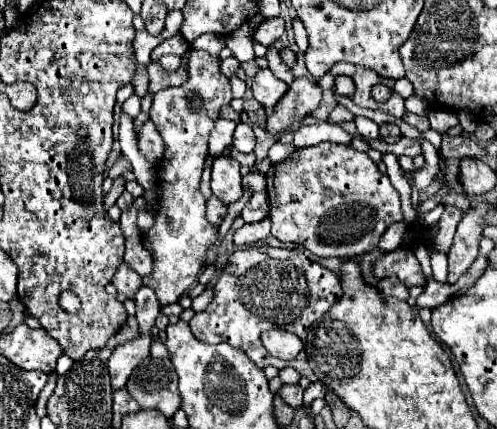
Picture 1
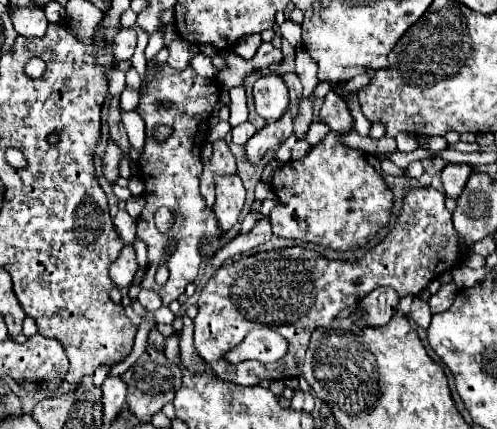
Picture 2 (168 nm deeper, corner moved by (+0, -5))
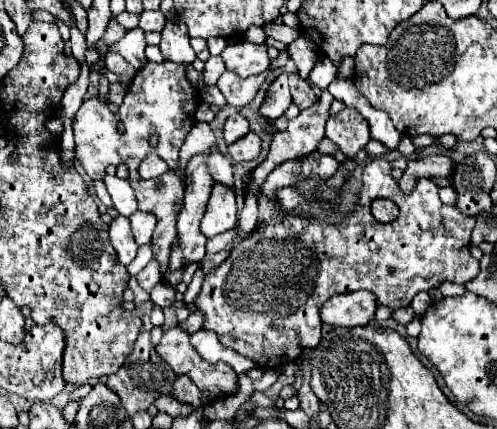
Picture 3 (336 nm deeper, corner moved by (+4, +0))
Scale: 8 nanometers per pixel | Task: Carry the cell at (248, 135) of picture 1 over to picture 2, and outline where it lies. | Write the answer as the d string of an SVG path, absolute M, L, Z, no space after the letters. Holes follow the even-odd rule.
M245 122L245 124L239 124L239 126L235 126L235 128L231 130L231 140L233 140L235 144L243 146L255 132L257 132L257 128L255 128L251 122Z

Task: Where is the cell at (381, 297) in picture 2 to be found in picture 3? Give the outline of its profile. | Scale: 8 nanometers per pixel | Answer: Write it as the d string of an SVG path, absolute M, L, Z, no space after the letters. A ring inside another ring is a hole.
M355 291L347 295L335 295L323 305L321 319L333 327L357 327L369 325L377 311L377 299L371 291Z

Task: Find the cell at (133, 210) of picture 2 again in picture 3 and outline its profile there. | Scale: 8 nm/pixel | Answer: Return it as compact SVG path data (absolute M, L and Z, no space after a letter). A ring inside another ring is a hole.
M125 215L115 217L109 227L109 237L111 237L111 243L117 251L117 261L121 265L129 265L137 255L137 243L131 233L129 217L125 217Z

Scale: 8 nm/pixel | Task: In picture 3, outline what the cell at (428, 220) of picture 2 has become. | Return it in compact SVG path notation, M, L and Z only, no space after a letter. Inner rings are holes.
M373 159L371 163L367 163L365 171L363 171L363 191L361 191L361 197L359 197L359 207L355 209L355 213L351 217L347 217L347 225L329 225L325 221L303 221L303 219L293 219L293 217L281 217L279 215L279 203L269 203L265 195L259 193L259 221L261 223L267 223L267 225L259 225L257 231L253 231L245 241L237 241L229 253L229 257L219 265L215 267L213 271L207 273L205 281L203 281L203 287L195 299L195 305L197 305L197 311L203 315L203 329L207 331L215 331L219 341L241 353L243 357L251 359L257 363L257 367L261 369L281 369L285 367L287 363L293 363L299 359L303 347L315 347L319 343L319 335L321 335L321 307L325 305L325 301L329 301L333 295L337 293L351 293L351 291L359 291L359 289L367 289L367 291L373 291L379 305L389 305L391 309L399 309L399 307L407 307L411 301L409 301L409 287L411 287L411 299L419 293L419 291L429 291L429 287L439 287L441 281L453 281L453 283L467 283L471 279L475 279L475 275L479 273L479 261L471 257L469 253L469 239L471 239L471 231L475 227L475 219L471 217L463 217L463 213L459 213L459 209L455 207L449 207L445 203L441 203L439 199L439 187L431 181L431 179L419 179L415 181L415 187L411 193L403 193L403 189L399 187L399 183L393 179L391 175L391 165L385 161L385 159ZM373 199L389 199L393 201L397 207L399 207L399 217L393 221L393 223L381 223L377 221L373 215L371 215L371 201Z

